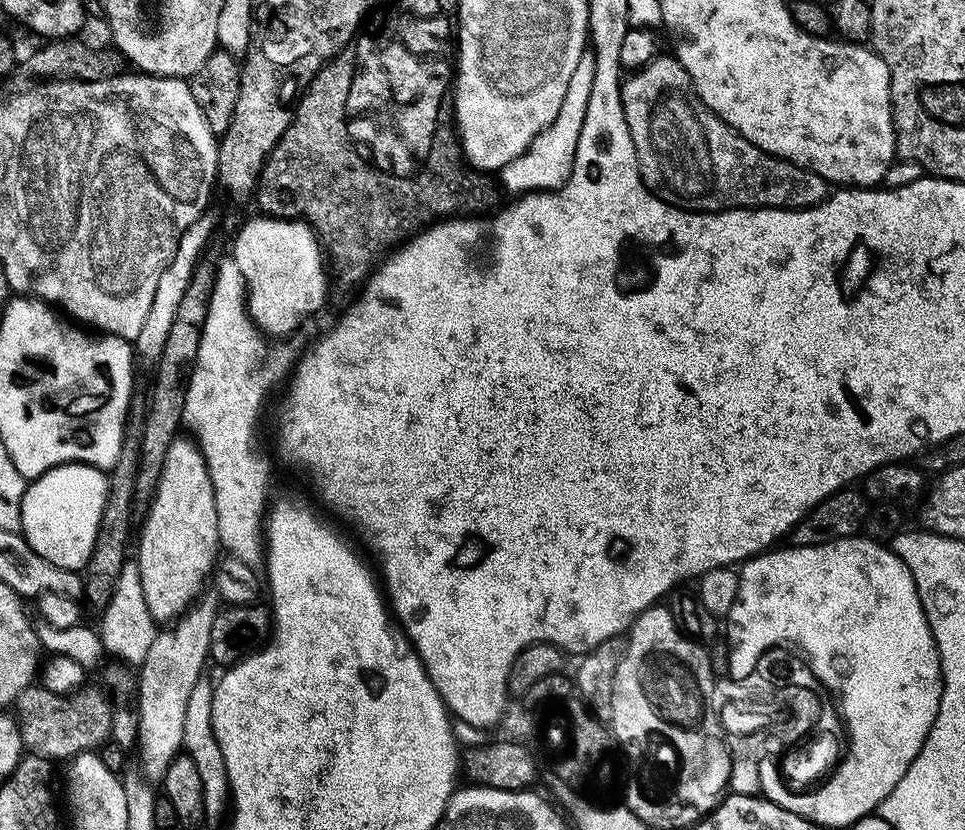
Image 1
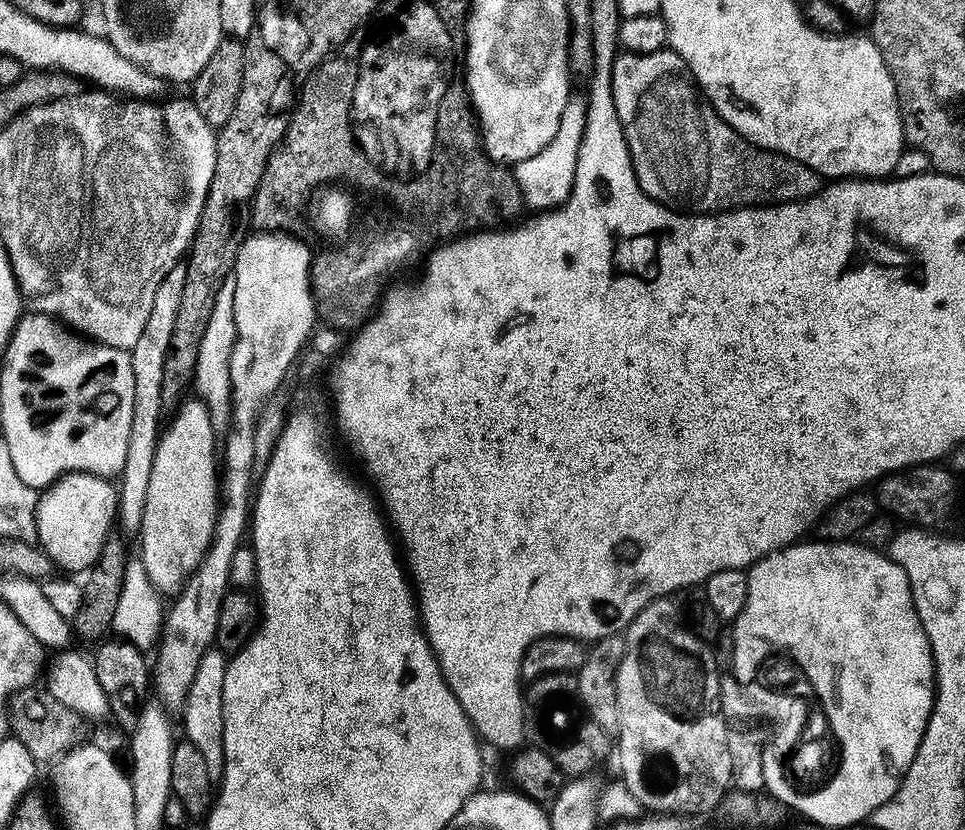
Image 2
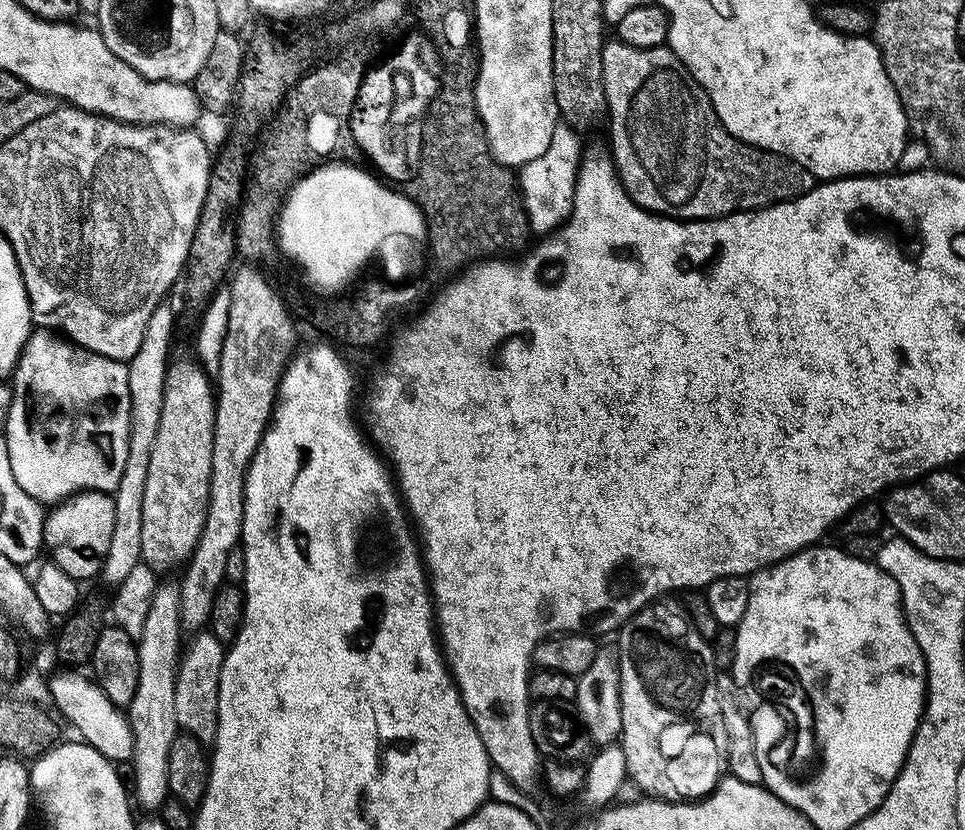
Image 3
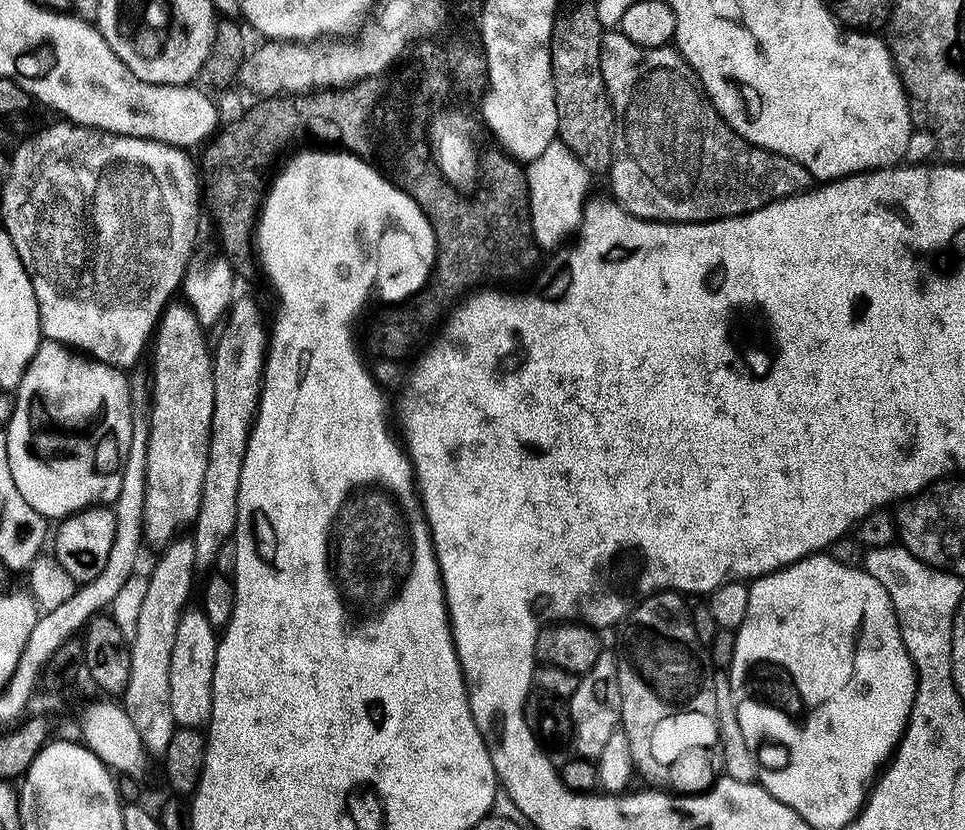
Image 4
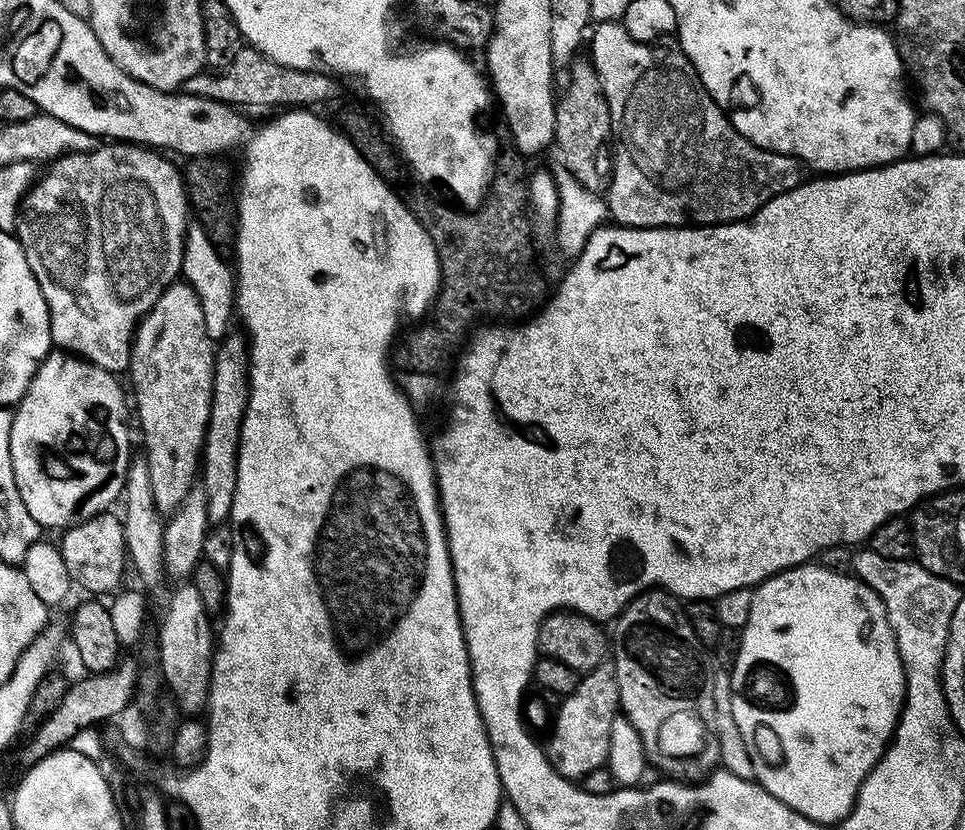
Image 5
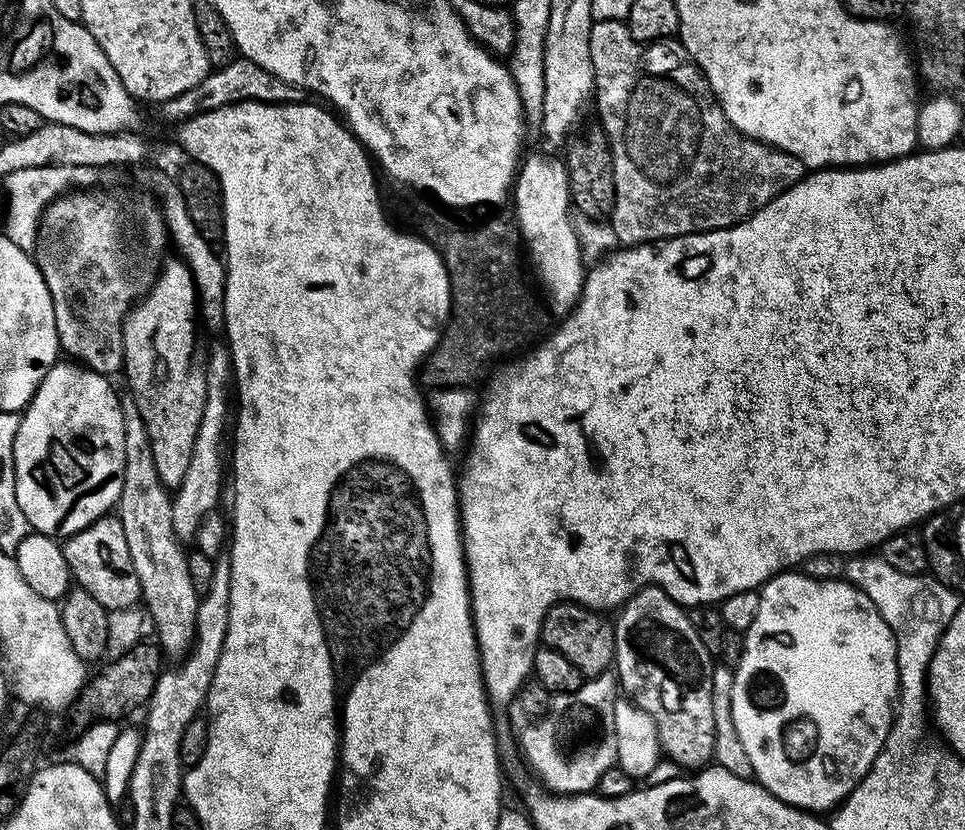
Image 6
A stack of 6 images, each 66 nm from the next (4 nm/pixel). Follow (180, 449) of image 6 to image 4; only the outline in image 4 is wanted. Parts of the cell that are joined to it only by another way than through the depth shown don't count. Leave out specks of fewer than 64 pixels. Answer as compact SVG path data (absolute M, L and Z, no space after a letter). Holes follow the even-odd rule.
M179 302L169 303L164 309L155 329L154 344L156 340L156 349L152 352L152 412L148 416L148 449L146 450L146 502L144 503L143 534L144 539L149 545L160 544L159 546L168 546L181 535L180 531L184 527L191 525L196 516L200 513L200 503L202 502L202 486L206 482L206 462L208 461L208 443L210 442L210 426L212 425L212 415L214 414L214 378L212 377L212 355L210 346L204 342L206 336L205 329L201 328L198 318L193 314L192 309L187 303Z

